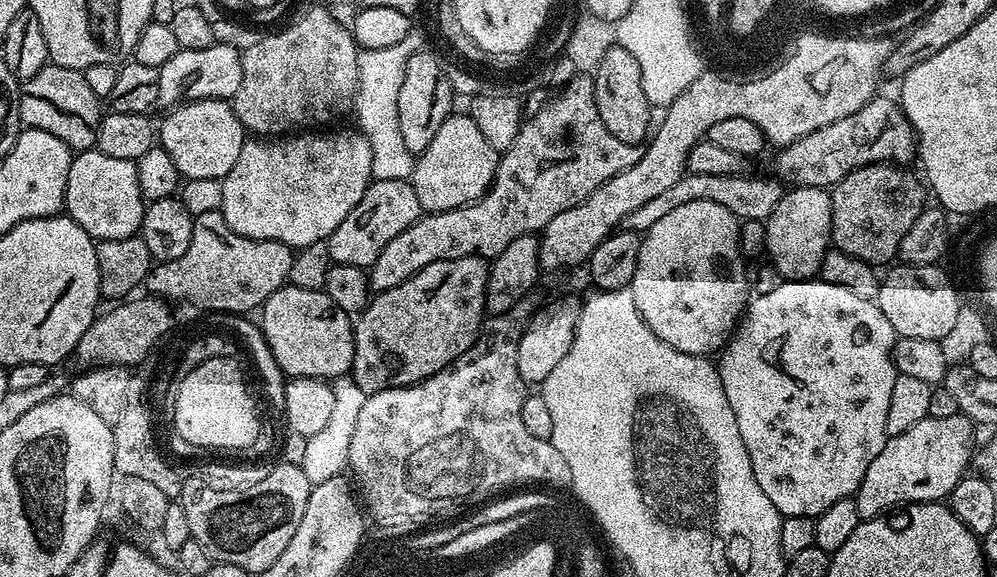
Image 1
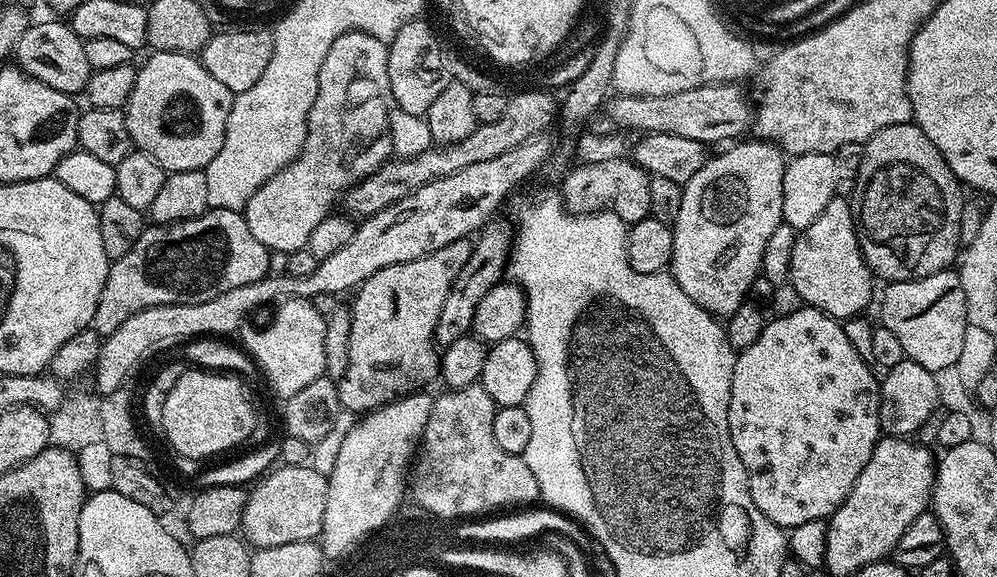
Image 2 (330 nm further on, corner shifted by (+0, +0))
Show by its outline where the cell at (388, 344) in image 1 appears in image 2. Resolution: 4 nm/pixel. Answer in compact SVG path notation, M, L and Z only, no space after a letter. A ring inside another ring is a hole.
M467 239L454 242L442 250L434 250L414 262L398 266L386 266L378 270L359 287L356 301L350 304L350 366L338 382L340 407L353 414L367 414L414 392L427 389L428 383L440 375L440 356L433 342L434 326L438 326L438 314L446 306L446 298L454 286L454 278L466 266L472 253L472 244Z

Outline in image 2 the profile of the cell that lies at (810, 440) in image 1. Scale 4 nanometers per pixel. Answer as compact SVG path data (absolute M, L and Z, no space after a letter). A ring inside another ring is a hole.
M802 306L785 316L776 316L769 319L764 325L762 334L753 345L739 349L732 375L730 386L730 402L728 403L728 425L730 426L730 438L734 442L734 450L738 450L738 458L742 458L742 466L746 466L746 478L750 498L754 498L754 506L770 518L778 527L790 530L794 526L802 526L802 522L814 522L815 520L827 521L846 502L850 490L858 482L858 474L862 474L862 466L870 462L870 454L874 454L874 446L882 438L880 431L880 380L874 371L873 365L863 360L850 346L850 338L846 338L844 325L835 320L828 313Z

